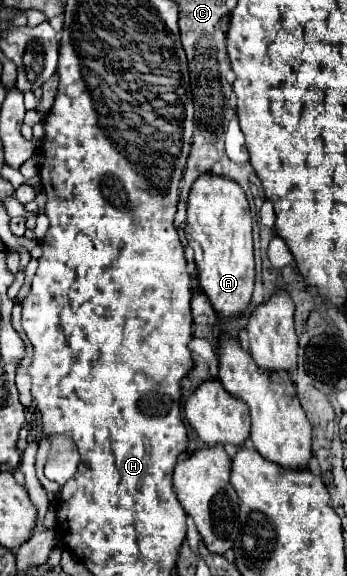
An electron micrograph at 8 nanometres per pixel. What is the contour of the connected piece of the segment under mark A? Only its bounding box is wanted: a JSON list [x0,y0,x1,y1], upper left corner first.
[186,175,254,319]

